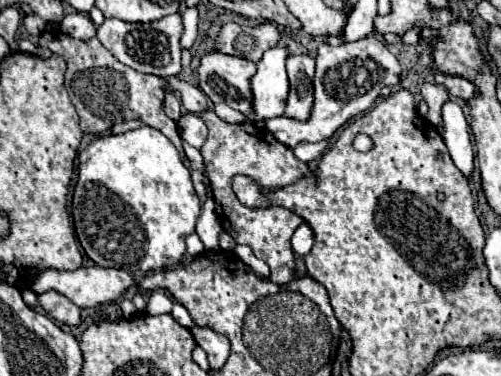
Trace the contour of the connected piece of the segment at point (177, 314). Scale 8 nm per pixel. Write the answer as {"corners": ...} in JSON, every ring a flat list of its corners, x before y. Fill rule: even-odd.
{"corners":[[175,301,175,305,173,305,171,315,173,315,173,319,175,319,179,325,183,325,183,327,187,327,187,329,191,329,191,327,195,325,193,319,191,319,191,315,189,315,189,311,187,311,181,303,177,303,177,301]]}

